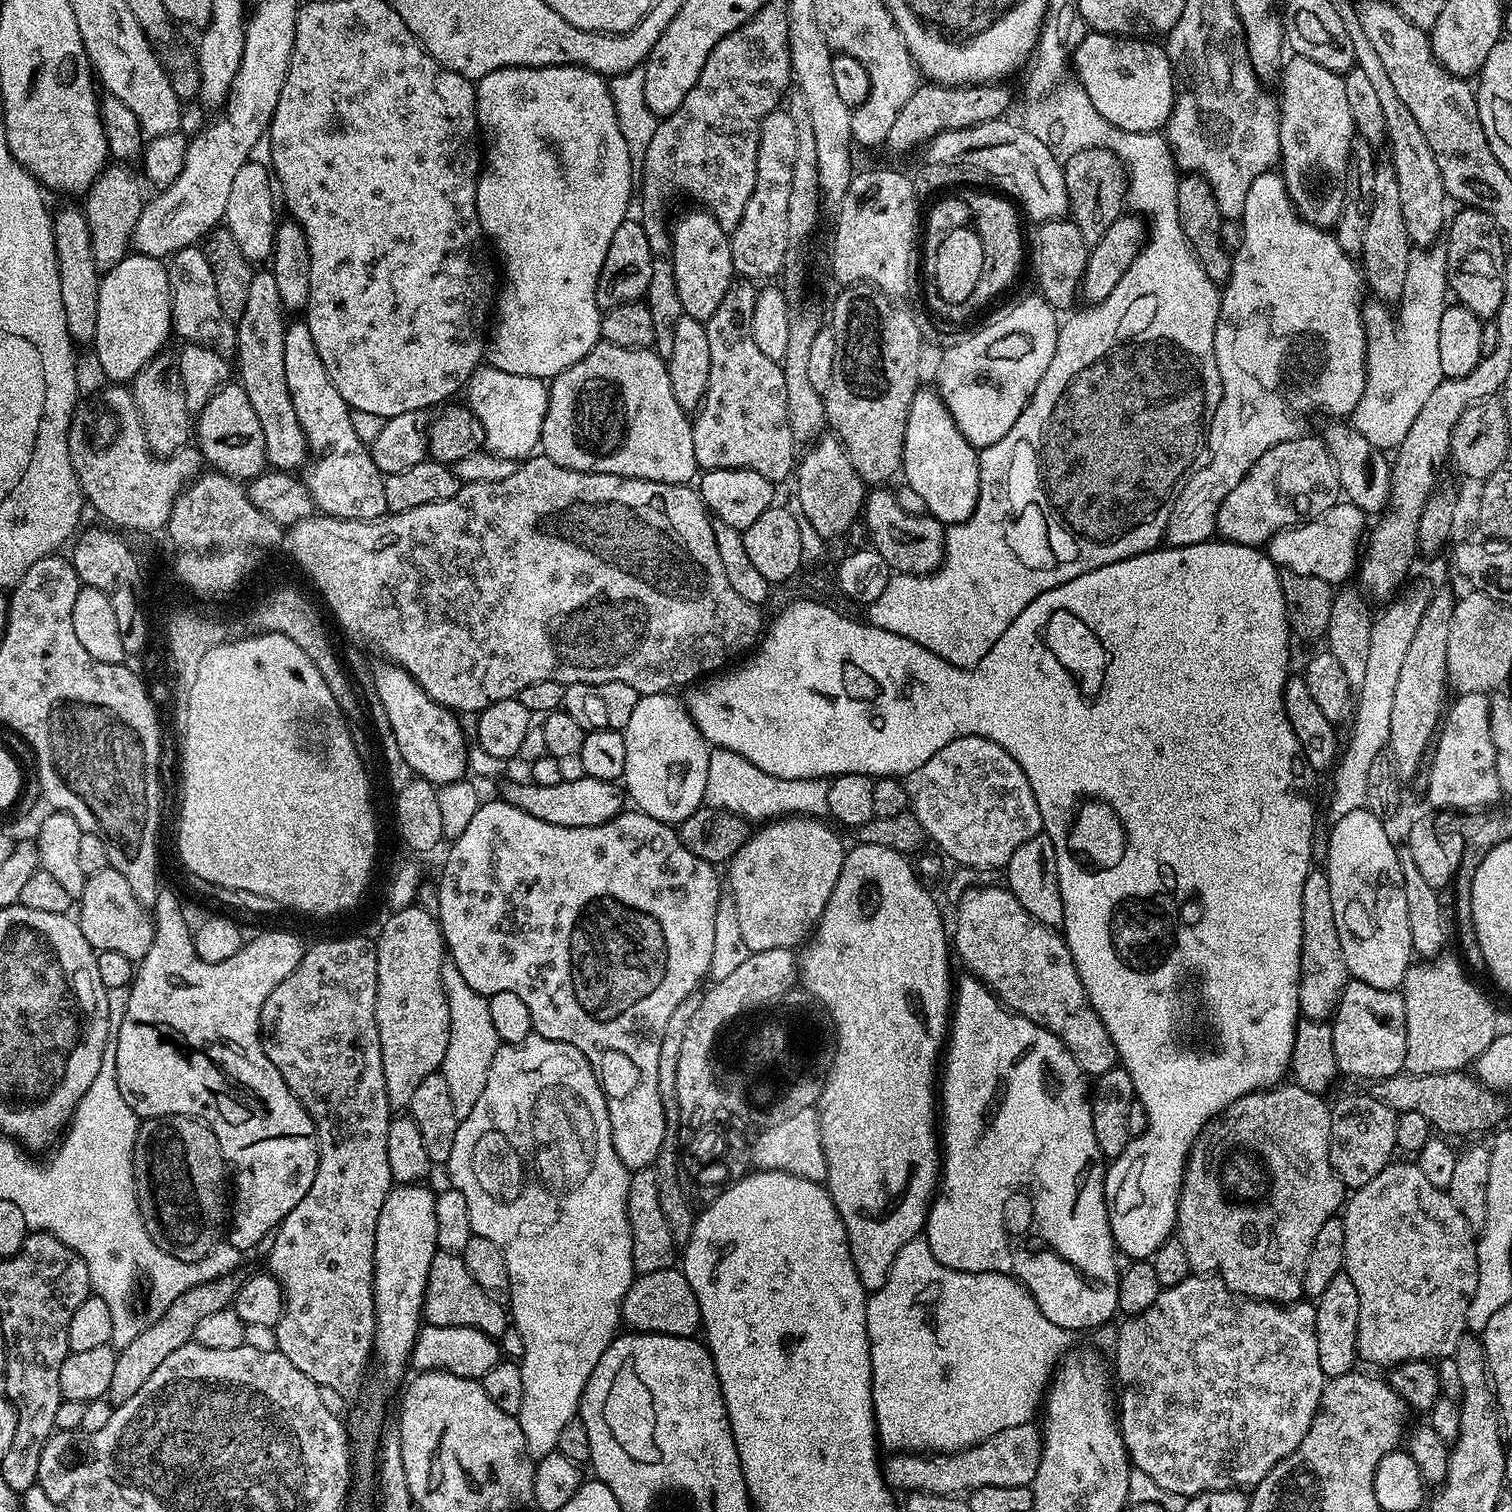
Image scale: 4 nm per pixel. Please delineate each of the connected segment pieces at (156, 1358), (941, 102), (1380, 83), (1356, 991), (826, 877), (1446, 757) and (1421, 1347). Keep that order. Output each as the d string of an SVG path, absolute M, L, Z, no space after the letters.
M235 1275L223 1276L220 1280L211 1280L186 1290L186 1294L180 1294L178 1298L174 1298L174 1302L170 1304L168 1309L161 1316L157 1316L151 1321L152 1325L149 1328L148 1325L143 1327L141 1332L128 1344L123 1345L116 1353L114 1375L110 1381L110 1390L106 1397L109 1403L115 1406L122 1402L130 1402L130 1398L134 1398L134 1394L138 1394L138 1390L142 1390L142 1385L146 1383L146 1378L150 1378L150 1374L154 1374L154 1370L158 1370L158 1366L162 1366L163 1360L169 1354L174 1354L174 1350L178 1350L178 1346L186 1346L193 1343L198 1330L198 1322L202 1322L202 1318L207 1318L210 1314L218 1314L218 1310L229 1307L235 1301L236 1292L241 1286L241 1281L236 1279Z
M924 82L910 94L910 102L898 110L898 119L890 129L886 148L892 152L912 152L928 143L933 136L942 134L947 128L958 130L978 126L982 122L999 120L1012 104L1012 92L1004 82L989 82L986 84L937 84Z
M1362 54L1357 57L1356 66L1369 77L1373 89L1380 99L1382 112L1385 115L1387 126L1386 140L1390 146L1390 163L1395 168L1395 177L1398 181L1398 196L1401 201L1403 221L1406 222L1406 230L1409 241L1420 248L1429 247L1437 241L1437 234L1443 231L1448 213L1446 214L1446 202L1448 195L1444 190L1441 180L1441 171L1434 159L1433 151L1426 142L1425 135L1419 129L1414 114L1403 105L1401 98L1395 93L1390 78L1387 77L1386 66L1371 54Z
M1349 979L1330 1017L1336 1067L1348 1076L1361 1076L1367 1082L1399 1076L1405 1071L1406 1006L1396 990L1378 990L1361 980Z
M785 817L766 825L749 837L729 861L730 895L734 898L742 938L751 952L797 947L815 931L826 902L841 874L846 846L823 821L813 817Z
M1483 692L1466 693L1457 695L1455 699L1457 700L1453 704L1451 701L1450 707L1439 725L1438 735L1434 740L1434 751L1430 756L1432 769L1427 769L1426 772L1428 777L1426 795L1428 795L1429 802L1436 808L1464 808L1460 810L1488 808L1495 805L1498 802L1496 800L1498 798L1501 799L1502 796L1495 768L1497 751L1493 744L1493 739L1490 738L1488 696Z
M1393 1162L1383 1168L1380 1173L1366 1186L1355 1189L1347 1197L1342 1209L1342 1219L1346 1230L1346 1246L1344 1247L1343 1271L1348 1273L1350 1282L1354 1282L1354 1290L1358 1290L1358 1328L1356 1334L1356 1354L1361 1361L1368 1364L1384 1364L1391 1366L1401 1364L1407 1360L1435 1361L1441 1357L1455 1357L1458 1342L1466 1334L1466 1310L1474 1290L1478 1286L1478 1264L1476 1262L1476 1241L1474 1229L1466 1222L1466 1218L1454 1206L1454 1202L1448 1197L1447 1191L1438 1186L1433 1186L1427 1180L1426 1174L1422 1174L1419 1163L1399 1164Z

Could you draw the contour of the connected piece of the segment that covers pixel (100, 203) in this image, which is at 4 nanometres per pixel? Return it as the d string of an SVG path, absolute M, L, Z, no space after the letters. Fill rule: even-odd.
M124 162L109 163L88 189L88 201L83 201L82 204L90 230L90 250L94 250L96 267L104 274L118 266L129 254L132 248L132 235L146 203L145 197L140 197L141 181L138 176L136 181L135 174L128 168L131 167Z

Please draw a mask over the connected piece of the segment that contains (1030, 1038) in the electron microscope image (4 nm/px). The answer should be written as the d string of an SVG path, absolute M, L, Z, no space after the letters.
M964 974L954 984L950 1031L942 1056L942 1075L938 1080L938 1124L942 1129L942 1175L922 1233L934 1258L938 1258L942 1266L959 1272L997 1272L1012 1276L1028 1289L1034 1302L1038 1302L1038 1310L1042 1310L1054 1326L1062 1326L1076 1334L1083 1328L1100 1328L1112 1315L1117 1315L1120 1281L1120 1272L1116 1268L1118 1249L1112 1239L1108 1204L1104 1201L1106 1158L1098 1150L1098 1138L1094 1138L1089 1081L1072 1057L1072 1051L1057 1036L1030 1022L1025 1016L1019 1016L1011 1008L1004 1007L998 997L971 974Z

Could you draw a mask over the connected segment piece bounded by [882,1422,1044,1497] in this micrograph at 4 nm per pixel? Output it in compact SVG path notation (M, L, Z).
M1029 1422L998 1430L982 1443L962 1452L947 1454L917 1454L912 1450L900 1450L883 1461L882 1471L888 1487L893 1490L905 1488L905 1493L929 1492L930 1495L959 1497L982 1486L1029 1487L1036 1476L1040 1451L1044 1448L1042 1432L1035 1423Z

